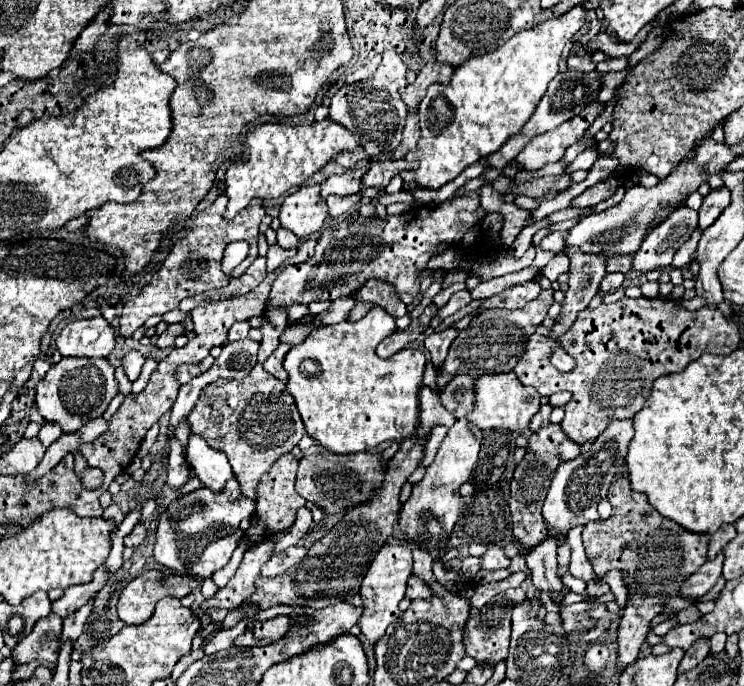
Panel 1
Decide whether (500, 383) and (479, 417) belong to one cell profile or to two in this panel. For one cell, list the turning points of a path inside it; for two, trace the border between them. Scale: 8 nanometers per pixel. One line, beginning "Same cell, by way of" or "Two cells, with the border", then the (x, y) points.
Same cell, by way of (492, 400)

